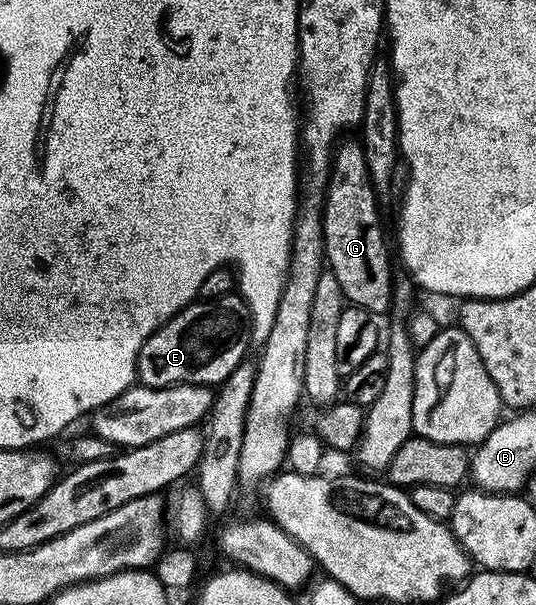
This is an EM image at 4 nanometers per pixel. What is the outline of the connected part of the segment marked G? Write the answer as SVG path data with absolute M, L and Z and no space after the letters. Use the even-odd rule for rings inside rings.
M343 138L335 146L330 164L330 178L322 204L322 236L326 250L324 263L336 281L340 281L347 304L382 317L392 307L392 251L386 248L386 235L382 232L382 219L378 216L380 199L370 180L361 138L350 138Z

